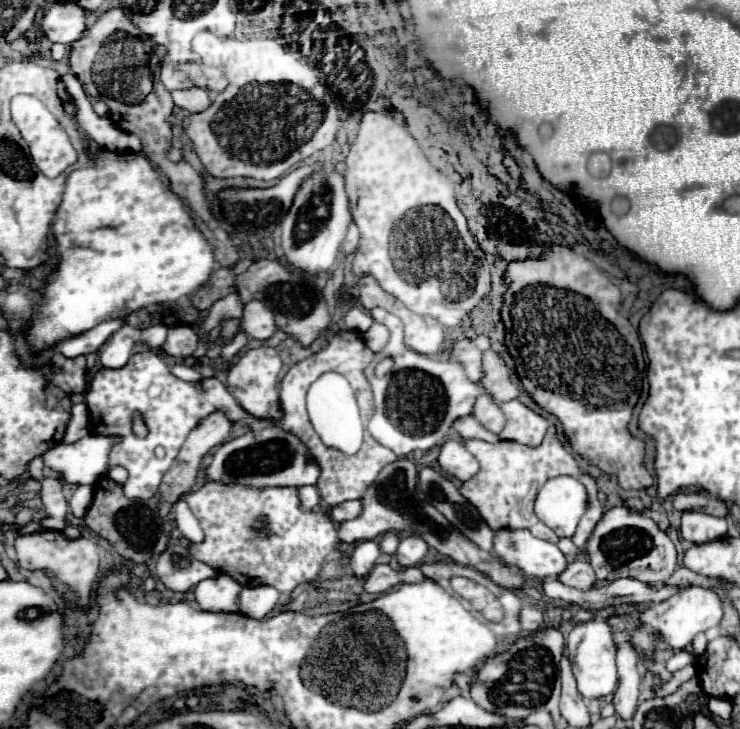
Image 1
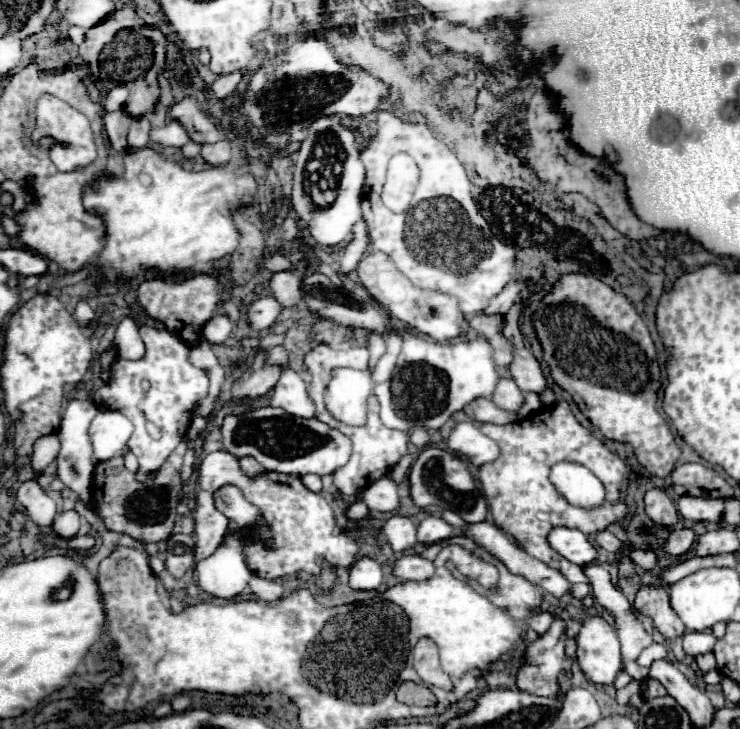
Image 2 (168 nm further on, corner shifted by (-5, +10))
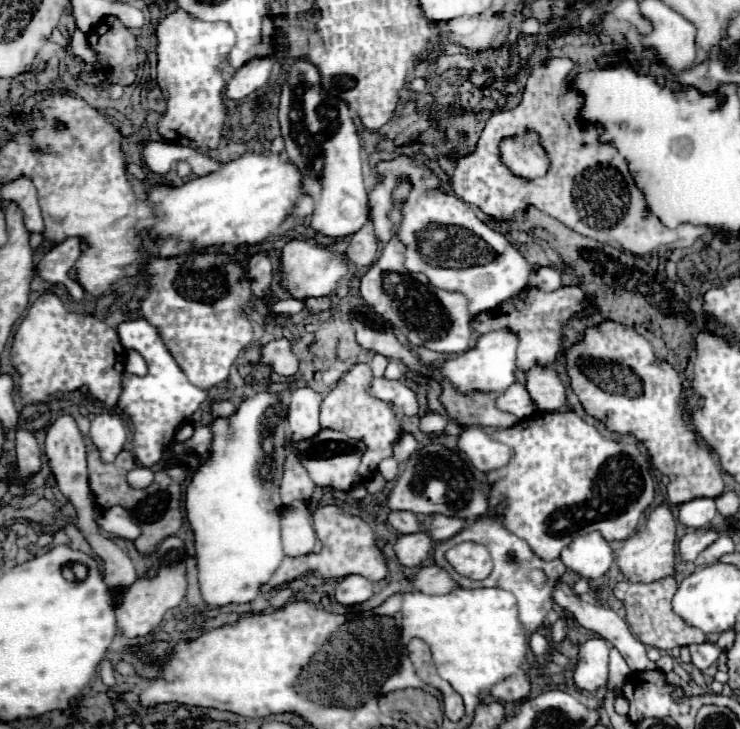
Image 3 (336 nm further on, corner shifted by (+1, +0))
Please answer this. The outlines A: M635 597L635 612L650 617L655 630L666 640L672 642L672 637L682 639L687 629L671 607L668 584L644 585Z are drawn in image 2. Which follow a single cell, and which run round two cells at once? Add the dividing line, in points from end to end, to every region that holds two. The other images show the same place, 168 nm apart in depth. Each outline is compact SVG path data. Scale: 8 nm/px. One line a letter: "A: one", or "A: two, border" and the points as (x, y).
A: one

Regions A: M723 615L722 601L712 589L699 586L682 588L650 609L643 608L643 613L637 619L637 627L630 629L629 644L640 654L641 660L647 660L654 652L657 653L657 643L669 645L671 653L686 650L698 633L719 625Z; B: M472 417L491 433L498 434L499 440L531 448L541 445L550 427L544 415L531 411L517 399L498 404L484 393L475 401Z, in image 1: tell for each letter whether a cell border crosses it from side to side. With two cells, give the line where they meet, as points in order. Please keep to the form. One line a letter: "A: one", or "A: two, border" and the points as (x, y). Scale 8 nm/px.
A: one
B: two, border (500, 404), (499, 410), (505, 421), (502, 429), (497, 433)

